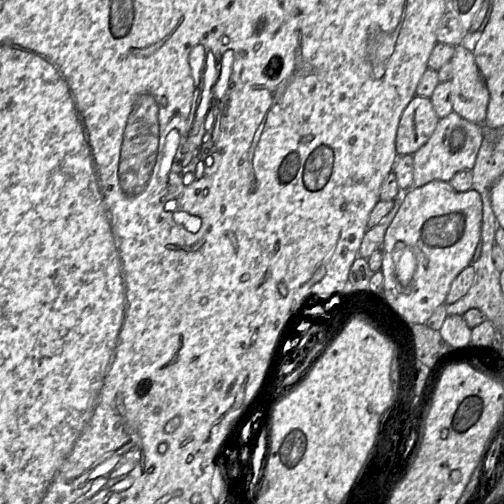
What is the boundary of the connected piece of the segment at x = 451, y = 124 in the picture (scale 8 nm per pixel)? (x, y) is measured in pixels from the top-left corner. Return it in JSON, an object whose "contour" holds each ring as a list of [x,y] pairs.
{"contour":[[[452,111],[441,118],[429,140],[413,154],[412,187],[421,187],[433,180],[449,182],[456,173],[472,170],[483,141],[483,126]]]}

